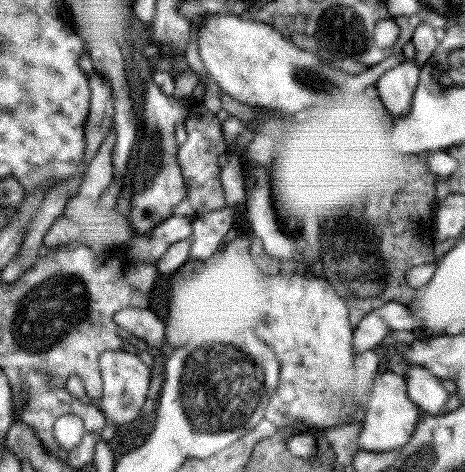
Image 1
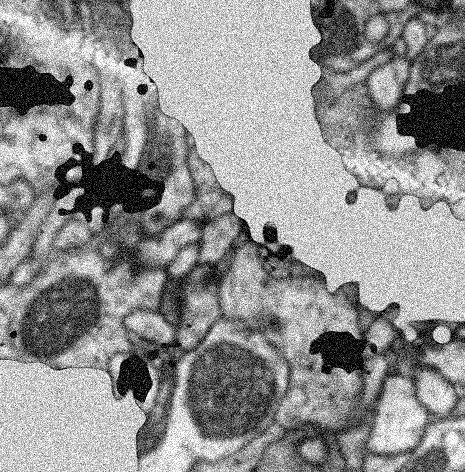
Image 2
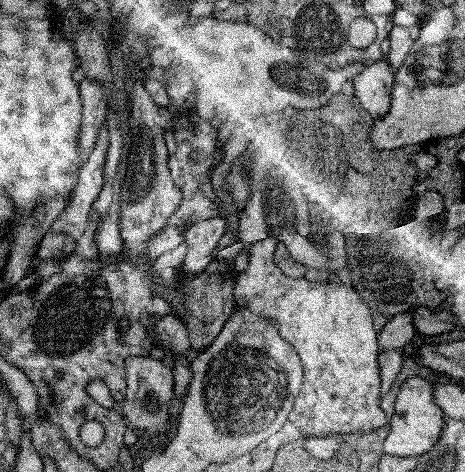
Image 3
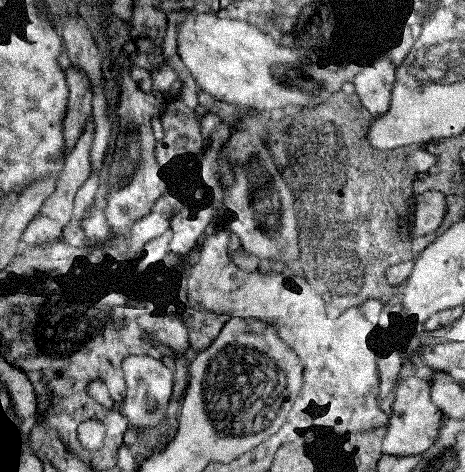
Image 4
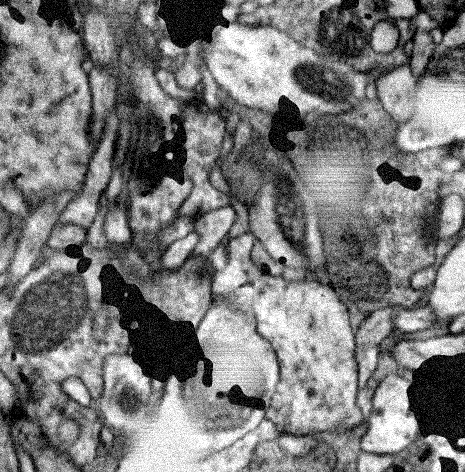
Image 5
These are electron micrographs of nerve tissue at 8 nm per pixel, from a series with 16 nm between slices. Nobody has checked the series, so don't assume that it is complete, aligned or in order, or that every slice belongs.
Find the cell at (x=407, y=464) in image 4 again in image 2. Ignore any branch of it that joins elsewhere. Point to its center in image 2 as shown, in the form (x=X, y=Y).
(x=378, y=467)

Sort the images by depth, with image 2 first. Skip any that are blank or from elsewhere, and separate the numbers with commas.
2, 1, 4, 3, 5

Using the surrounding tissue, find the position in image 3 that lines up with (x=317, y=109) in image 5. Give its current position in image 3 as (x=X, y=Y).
(x=293, y=106)

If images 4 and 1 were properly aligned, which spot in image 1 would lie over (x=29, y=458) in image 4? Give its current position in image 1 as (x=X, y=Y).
(x=6, y=454)

